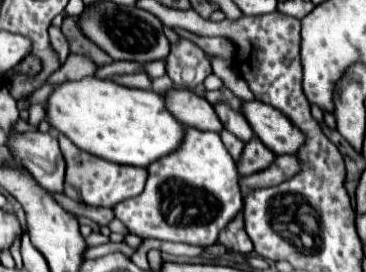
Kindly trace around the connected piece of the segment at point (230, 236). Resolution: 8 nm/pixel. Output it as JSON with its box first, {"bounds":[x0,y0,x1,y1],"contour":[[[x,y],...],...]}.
{"bounds":[220,214,254,254],"contour":[[[238,214],[238,218],[234,218],[234,222],[230,222],[230,226],[226,226],[226,230],[222,230],[220,244],[224,244],[228,250],[240,252],[240,254],[250,254],[254,250],[252,240],[244,230],[242,214]]]}

